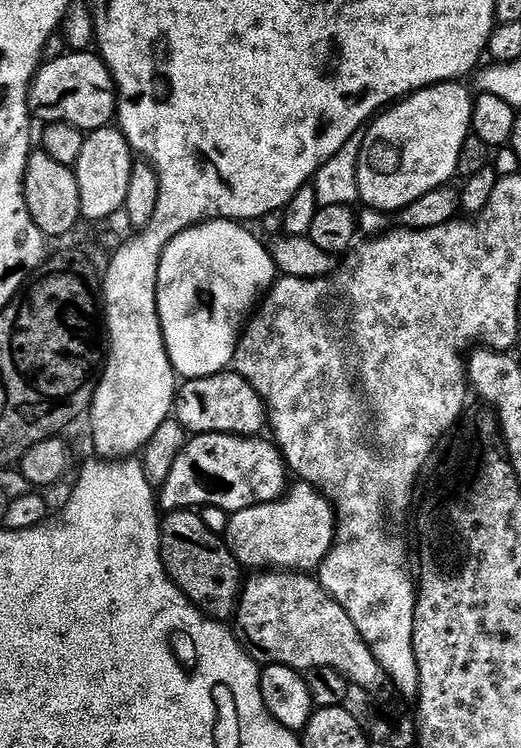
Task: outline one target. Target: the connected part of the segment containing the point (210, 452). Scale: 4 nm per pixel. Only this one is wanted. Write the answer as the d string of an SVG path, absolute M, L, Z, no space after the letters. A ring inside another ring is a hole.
M221 432L200 434L196 437L200 444L196 444L196 448L192 448L192 456L188 456L188 460L184 460L184 476L180 476L180 488L188 488L188 484L184 484L184 480L188 480L188 472L192 472L192 476L196 476L196 484L204 484L204 492L196 492L196 500L200 500L200 496L204 496L206 506L221 508L224 514L240 512L243 508L249 508L255 504L267 504L270 500L279 500L289 487L289 469L284 463L280 449L271 439L223 436Z

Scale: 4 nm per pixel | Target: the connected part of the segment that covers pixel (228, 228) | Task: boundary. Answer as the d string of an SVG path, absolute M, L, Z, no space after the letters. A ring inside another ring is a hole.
M235 220L201 222L178 233L159 253L154 307L160 319L160 332L164 335L164 349L177 377L197 380L225 371L231 365L246 317L253 311L262 293L271 288L277 279L271 251L244 228L247 227Z

